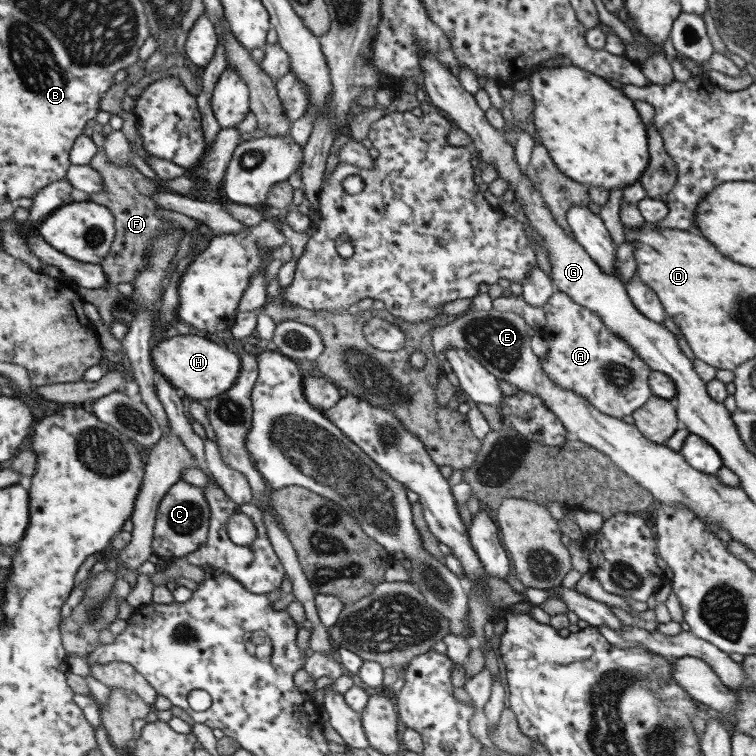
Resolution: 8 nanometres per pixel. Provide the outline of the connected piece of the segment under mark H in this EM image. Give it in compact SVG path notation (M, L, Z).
M179 334L171 338L166 335L155 344L150 348L152 367L160 372L170 385L192 400L208 400L229 390L239 374L239 357L223 341L215 342L210 338Z

